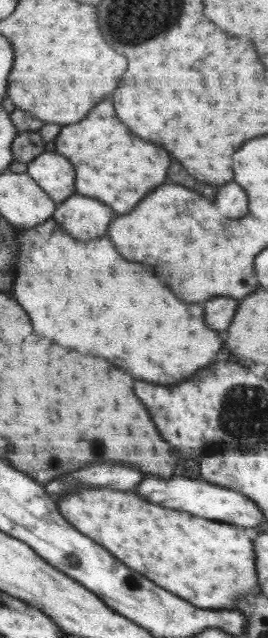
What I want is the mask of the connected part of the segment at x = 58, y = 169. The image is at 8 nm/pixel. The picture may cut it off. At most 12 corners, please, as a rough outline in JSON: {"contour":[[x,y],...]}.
{"contour":[[58,152],[27,174],[58,205],[75,194],[74,164]]}

